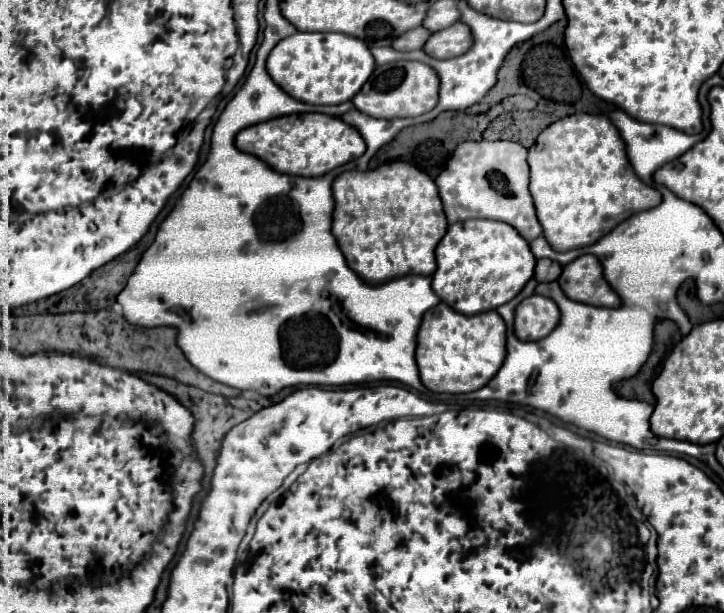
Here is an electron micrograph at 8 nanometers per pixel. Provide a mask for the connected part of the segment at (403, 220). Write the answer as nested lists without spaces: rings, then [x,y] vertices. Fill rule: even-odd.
[[[400,160],[366,172],[348,170],[334,180],[332,194],[336,200],[332,234],[348,266],[362,280],[384,284],[406,274],[434,274],[434,250],[446,234],[448,220],[436,184],[426,172]]]

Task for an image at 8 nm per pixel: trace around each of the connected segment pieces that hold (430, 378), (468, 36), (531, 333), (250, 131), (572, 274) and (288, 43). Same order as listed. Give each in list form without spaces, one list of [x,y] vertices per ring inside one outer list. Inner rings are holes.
[[[440,302],[430,308],[418,330],[416,362],[420,368],[422,384],[432,392],[462,394],[474,392],[488,384],[502,366],[506,356],[506,326],[496,310],[476,316],[456,314],[448,304]]]
[[[456,22],[446,30],[434,32],[424,44],[424,52],[432,58],[454,58],[472,46],[472,32],[464,22]]]
[[[534,294],[516,308],[514,332],[520,340],[542,340],[560,322],[560,310],[552,298]]]
[[[320,112],[288,114],[266,120],[238,132],[236,148],[264,160],[272,170],[294,176],[322,176],[366,152],[366,142],[360,132],[338,116]]]
[[[584,254],[574,262],[566,264],[560,278],[560,288],[570,300],[592,304],[592,306],[610,306],[620,304],[620,296],[614,294],[612,286],[602,274],[602,266],[596,256]]]
[[[296,32],[274,46],[266,62],[270,78],[292,98],[308,104],[342,104],[352,100],[372,76],[376,60],[368,44],[348,34]]]

